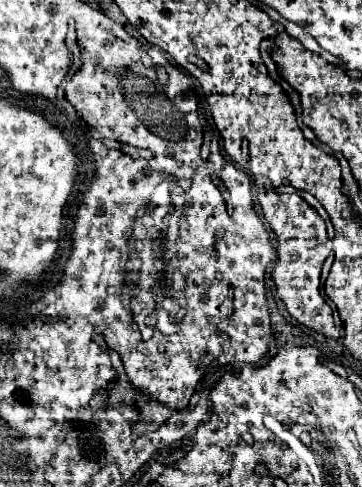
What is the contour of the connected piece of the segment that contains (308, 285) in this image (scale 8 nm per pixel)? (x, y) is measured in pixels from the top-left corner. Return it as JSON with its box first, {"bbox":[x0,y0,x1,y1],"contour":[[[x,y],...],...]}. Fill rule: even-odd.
{"bbox":[258,189,341,340],"contour":[[[273,189],[263,192],[258,193],[258,200],[265,214],[265,220],[271,224],[273,232],[277,234],[277,244],[279,244],[277,262],[273,270],[273,280],[279,298],[285,302],[289,314],[297,322],[305,324],[307,328],[313,328],[315,332],[321,332],[323,336],[339,340],[341,332],[335,328],[333,312],[329,304],[325,304],[325,298],[319,292],[321,268],[331,252],[323,218],[298,194],[281,194]]]}

